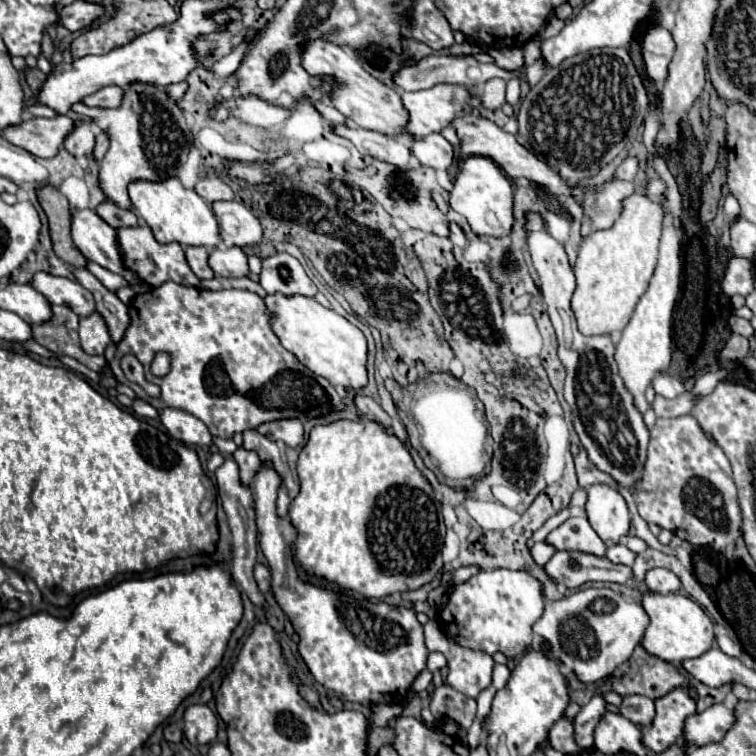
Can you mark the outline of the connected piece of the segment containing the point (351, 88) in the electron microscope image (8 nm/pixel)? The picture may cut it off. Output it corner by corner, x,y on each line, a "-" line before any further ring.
319,38
315,42
309,42
307,48
303,50
303,68
315,76
333,76
335,78
337,88
331,90
331,102
341,114
351,118
357,126
361,126
365,130
381,132
391,138
409,136
411,140
415,140
415,136
405,132
409,114
403,108
399,92
385,86
383,82
373,78
367,70
363,70
361,62
357,60
357,56
353,52
349,52
343,46
337,46
325,38

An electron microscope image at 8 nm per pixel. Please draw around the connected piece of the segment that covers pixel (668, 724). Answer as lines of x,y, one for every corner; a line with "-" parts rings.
673,690
671,694
655,700
657,714
651,726
643,726
643,744
651,752
659,754
667,750
681,734
685,718
695,714
695,700
687,690

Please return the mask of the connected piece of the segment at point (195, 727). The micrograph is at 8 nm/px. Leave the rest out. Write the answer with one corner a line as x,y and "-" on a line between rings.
195,704
185,710
185,736
191,744
211,744
217,738
217,716
211,712
207,704

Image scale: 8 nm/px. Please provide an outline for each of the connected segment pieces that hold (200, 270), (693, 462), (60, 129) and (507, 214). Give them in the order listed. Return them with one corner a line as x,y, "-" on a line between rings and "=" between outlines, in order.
187,246
185,248
185,256
187,256
187,262
189,262
189,266
191,266
191,270
195,272
197,278
209,280
209,278
215,276
215,272
211,270
211,266
207,264
207,258
209,258
209,250
207,248
=
689,414
679,416
675,420
657,420
655,426
651,428
649,456
643,470
643,480
635,490
635,502
643,520
673,532
675,536
687,540
697,550
703,550
707,546
713,548
715,552
725,554
727,550
735,550
737,538
743,536
741,528
743,518
737,502
737,488
733,482
729,458
713,440
705,436
701,426
=
55,116
51,120
29,118
19,126
9,126
7,130
3,130
3,138
31,152
33,156
53,158
73,128
75,122
67,116
=
469,156
465,158
465,166
457,174
457,180
451,190
451,208
463,214
477,236
493,236
503,238
513,230
513,184
505,176
505,172
485,156

